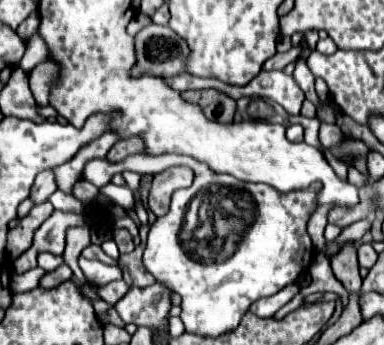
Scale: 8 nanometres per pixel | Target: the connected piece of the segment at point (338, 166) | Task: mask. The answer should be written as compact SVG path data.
M328 149L325 150L324 152L325 158L327 159L328 163L330 166L333 168L335 173L342 179L347 179L347 173L348 173L348 168L347 166L341 162L340 160L337 160L331 152L329 152Z

